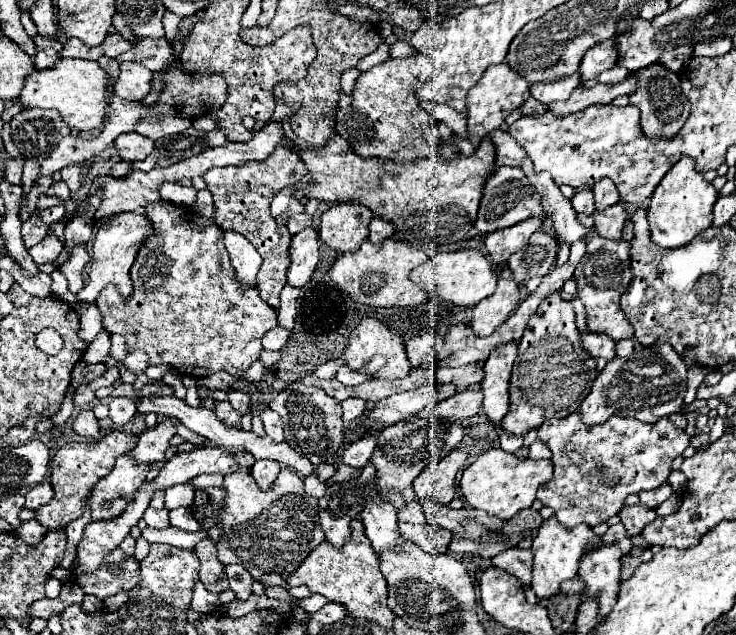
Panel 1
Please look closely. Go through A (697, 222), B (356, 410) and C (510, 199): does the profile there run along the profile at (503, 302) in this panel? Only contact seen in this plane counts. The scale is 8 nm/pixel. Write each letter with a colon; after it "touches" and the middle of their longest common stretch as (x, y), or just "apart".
A: apart
B: apart
C: apart

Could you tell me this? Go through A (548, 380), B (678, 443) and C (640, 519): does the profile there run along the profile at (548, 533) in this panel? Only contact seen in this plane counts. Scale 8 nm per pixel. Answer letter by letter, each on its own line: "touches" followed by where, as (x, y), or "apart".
A: apart
B: touches (573, 525)
C: apart

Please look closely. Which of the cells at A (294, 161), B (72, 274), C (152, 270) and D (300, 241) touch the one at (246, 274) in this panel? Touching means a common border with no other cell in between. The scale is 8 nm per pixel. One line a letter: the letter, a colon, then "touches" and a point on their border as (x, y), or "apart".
A: touches (253, 246)
B: apart
C: touches (232, 264)
D: apart

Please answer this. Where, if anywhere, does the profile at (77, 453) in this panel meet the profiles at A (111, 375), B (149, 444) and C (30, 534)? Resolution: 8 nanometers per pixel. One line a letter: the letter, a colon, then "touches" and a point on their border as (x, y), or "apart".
A: apart
B: touches (134, 446)
C: touches (41, 524)

